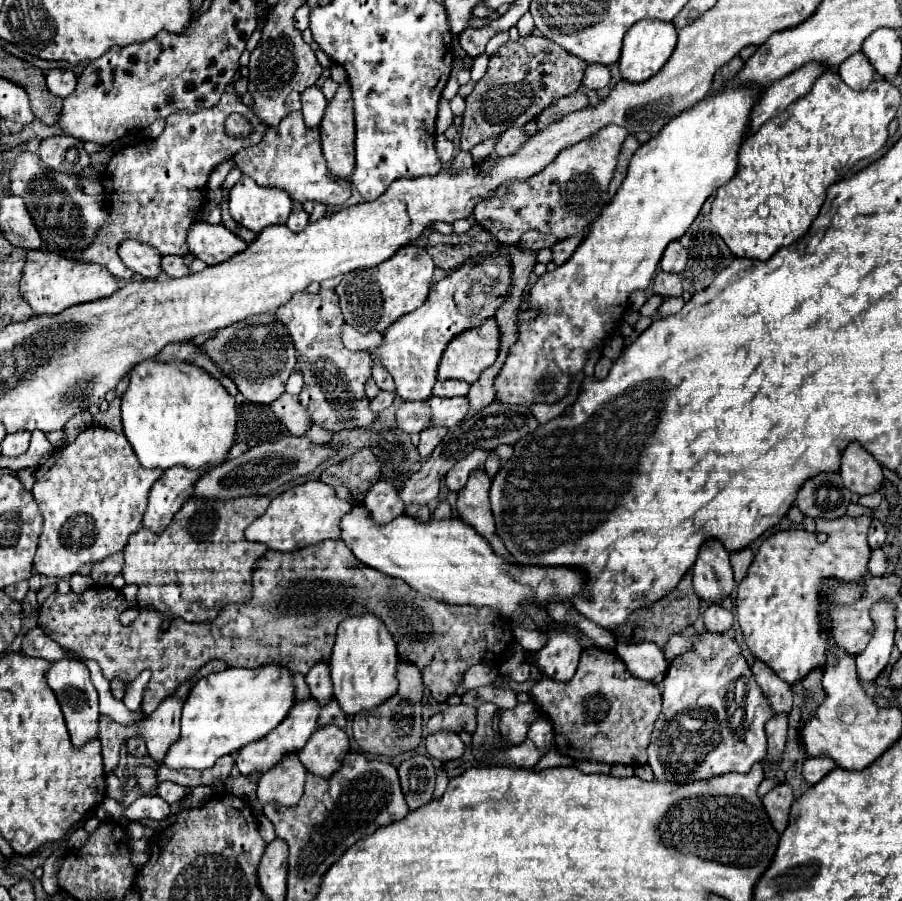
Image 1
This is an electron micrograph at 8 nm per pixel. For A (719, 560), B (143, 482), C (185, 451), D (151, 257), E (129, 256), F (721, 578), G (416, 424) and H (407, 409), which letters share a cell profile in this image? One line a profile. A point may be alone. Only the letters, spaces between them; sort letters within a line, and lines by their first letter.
A F
B
C
D E
G H

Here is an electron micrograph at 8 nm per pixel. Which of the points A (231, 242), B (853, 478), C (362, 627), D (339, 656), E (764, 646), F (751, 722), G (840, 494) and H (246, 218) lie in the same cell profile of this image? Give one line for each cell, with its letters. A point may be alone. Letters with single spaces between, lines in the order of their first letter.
A
B
C D
E
F
G
H

